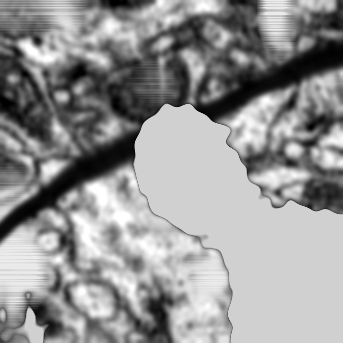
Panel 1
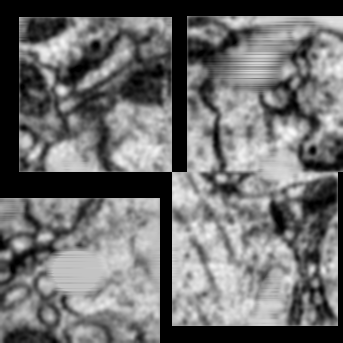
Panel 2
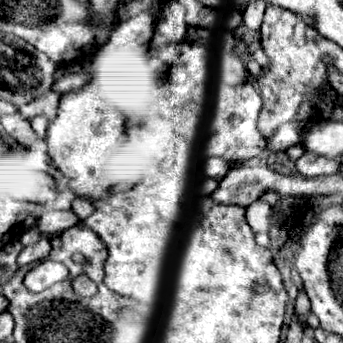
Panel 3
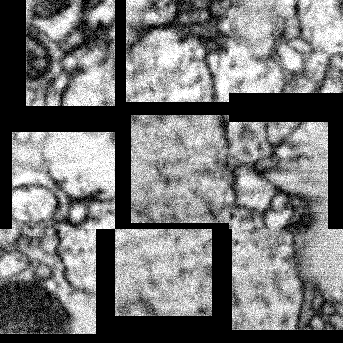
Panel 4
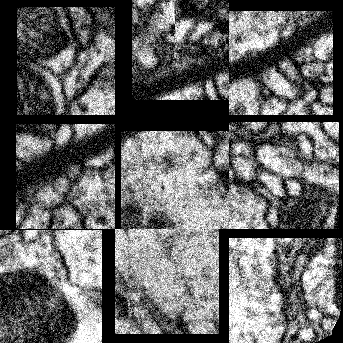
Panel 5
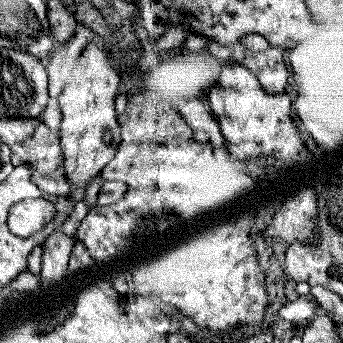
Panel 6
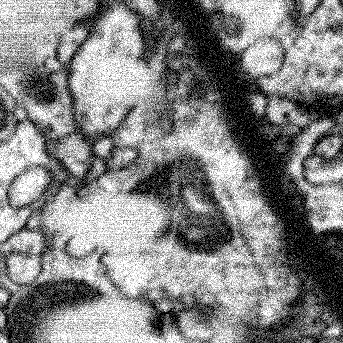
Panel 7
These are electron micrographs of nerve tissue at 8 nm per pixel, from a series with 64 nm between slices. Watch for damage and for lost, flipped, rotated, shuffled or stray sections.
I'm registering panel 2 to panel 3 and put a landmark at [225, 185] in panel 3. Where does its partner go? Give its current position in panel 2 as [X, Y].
[253, 172]

